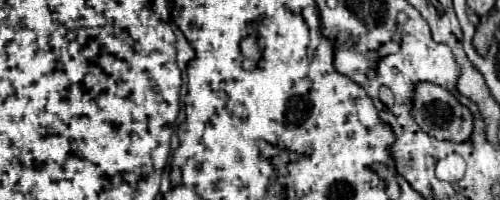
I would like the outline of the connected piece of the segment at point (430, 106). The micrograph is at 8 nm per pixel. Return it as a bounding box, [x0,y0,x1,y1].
[411,83,473,141]

